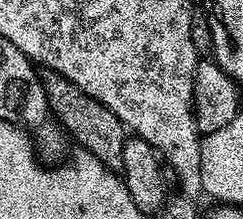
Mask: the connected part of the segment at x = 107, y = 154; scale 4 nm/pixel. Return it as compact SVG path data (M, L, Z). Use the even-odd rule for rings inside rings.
M42 71L40 78L43 82L43 90L47 94L52 119L60 124L72 139L74 136L81 143L78 145L84 151L99 158L99 162L103 162L103 166L107 166L110 172L120 173L123 166L123 146L127 139L125 124L119 122L119 118L111 114L111 110L107 110L103 102L91 98L91 94L79 90L79 86L75 86L58 72Z

